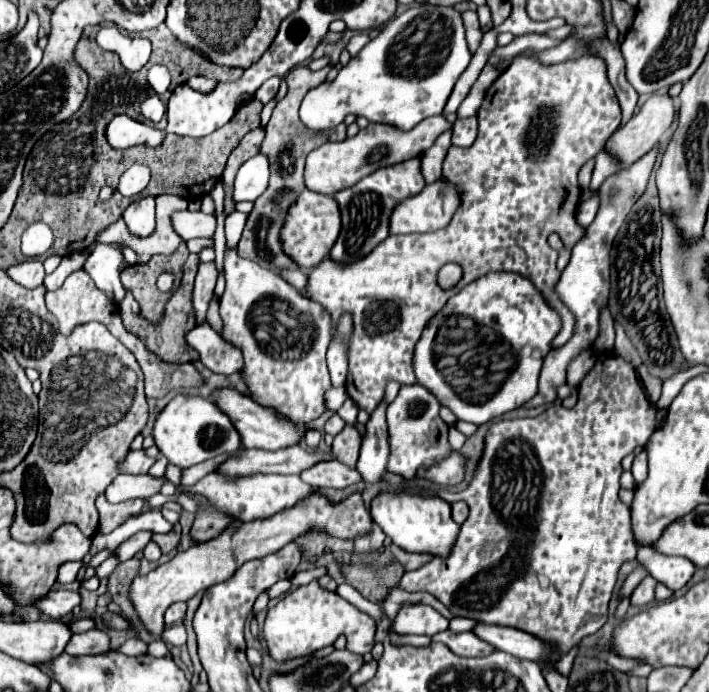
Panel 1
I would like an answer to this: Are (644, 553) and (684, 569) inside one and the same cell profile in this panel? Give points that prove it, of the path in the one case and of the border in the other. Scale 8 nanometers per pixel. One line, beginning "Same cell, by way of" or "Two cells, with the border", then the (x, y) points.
Same cell, by way of (673, 571)

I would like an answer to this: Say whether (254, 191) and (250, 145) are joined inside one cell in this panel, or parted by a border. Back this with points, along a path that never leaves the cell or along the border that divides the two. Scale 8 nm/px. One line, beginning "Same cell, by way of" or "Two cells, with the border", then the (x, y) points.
Two cells, with the border (236, 203), (233, 200), (233, 192), (234, 181), (239, 168), (249, 158), (256, 156), (261, 151)

